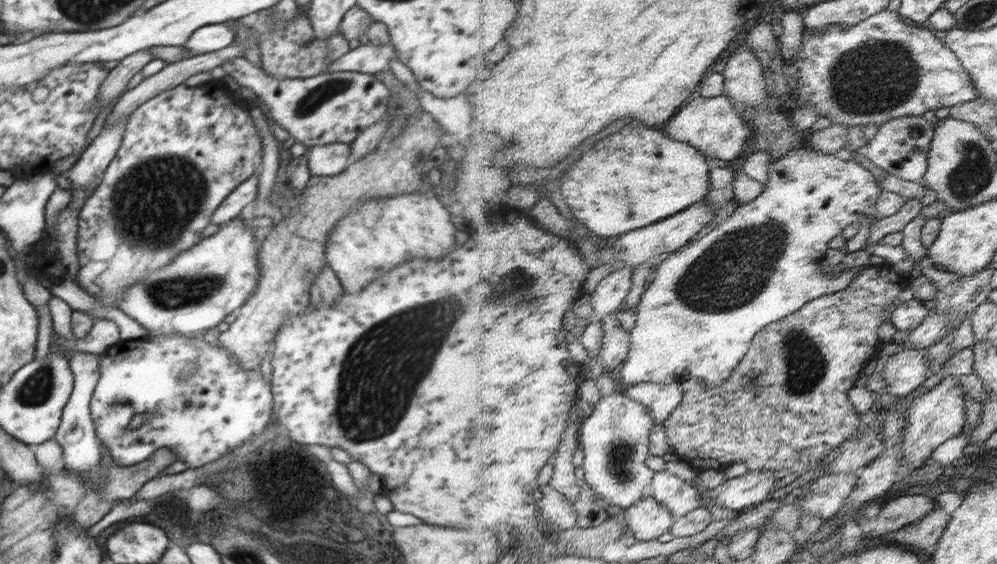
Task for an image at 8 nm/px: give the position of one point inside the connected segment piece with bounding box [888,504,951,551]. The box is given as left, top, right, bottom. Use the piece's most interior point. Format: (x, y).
(928, 531)

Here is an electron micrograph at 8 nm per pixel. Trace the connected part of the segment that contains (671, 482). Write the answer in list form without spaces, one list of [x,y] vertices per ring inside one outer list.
[[[662,471],[656,474],[651,490],[662,504],[670,507],[676,519],[700,508],[702,495],[693,481]]]

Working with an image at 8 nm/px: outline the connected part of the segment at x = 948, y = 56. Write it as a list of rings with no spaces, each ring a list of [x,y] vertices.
[[[893,7],[866,18],[854,26],[832,24],[824,32],[806,32],[804,52],[800,60],[800,96],[802,105],[818,105],[820,116],[827,116],[842,125],[883,125],[894,118],[923,115],[927,110],[937,111],[978,97],[973,77],[954,51],[932,32],[929,25],[910,22]]]

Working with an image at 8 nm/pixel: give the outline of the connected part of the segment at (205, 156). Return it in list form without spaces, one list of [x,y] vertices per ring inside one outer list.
[[[180,84],[170,90],[166,90],[159,95],[152,97],[150,100],[143,102],[142,105],[134,109],[127,118],[126,129],[122,134],[120,142],[121,147],[117,150],[116,156],[110,161],[108,168],[104,171],[100,184],[95,191],[86,199],[86,202],[79,210],[78,224],[78,274],[76,274],[76,284],[82,287],[84,291],[92,295],[94,299],[100,301],[100,304],[106,307],[118,307],[117,300],[120,294],[124,293],[128,287],[134,285],[138,281],[142,281],[146,277],[146,273],[161,269],[164,265],[168,265],[174,260],[176,255],[187,251],[203,239],[202,231],[206,226],[210,225],[210,219],[214,215],[214,211],[228,195],[234,192],[234,189],[242,184],[247,178],[258,172],[262,162],[262,136],[258,132],[258,128],[252,118],[252,115],[238,106],[236,102],[230,99],[225,92],[213,91],[208,88],[210,84],[205,84],[202,88],[186,86]]]

